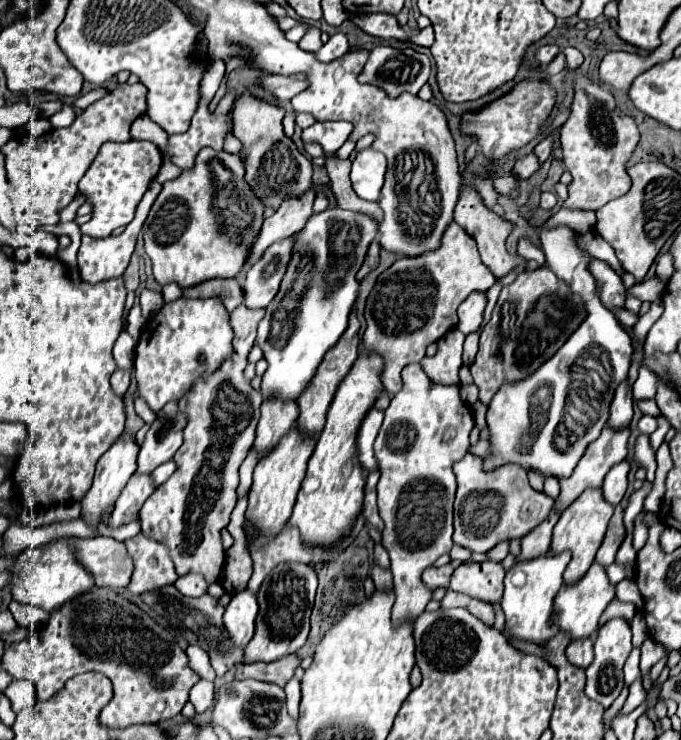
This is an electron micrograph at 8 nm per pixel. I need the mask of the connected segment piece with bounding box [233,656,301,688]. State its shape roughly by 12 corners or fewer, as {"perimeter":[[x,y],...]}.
{"perimeter":[[297,656],[277,662],[241,664],[235,680],[261,680],[285,686],[295,668]]}

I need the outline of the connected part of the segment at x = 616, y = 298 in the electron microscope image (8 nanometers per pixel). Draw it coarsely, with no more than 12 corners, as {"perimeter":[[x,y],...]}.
{"perimeter":[[601,260],[591,274],[605,308],[625,308],[623,280]]}

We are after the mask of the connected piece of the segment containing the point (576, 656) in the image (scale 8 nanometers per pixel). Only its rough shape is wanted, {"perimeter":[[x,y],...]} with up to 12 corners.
{"perimeter":[[593,640],[567,646],[567,660],[579,668],[593,662]]}

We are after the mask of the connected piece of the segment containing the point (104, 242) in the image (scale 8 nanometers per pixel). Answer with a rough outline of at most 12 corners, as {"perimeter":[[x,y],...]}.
{"perimeter":[[153,180],[123,234],[81,238],[81,278],[123,276],[137,234],[161,192]]}

